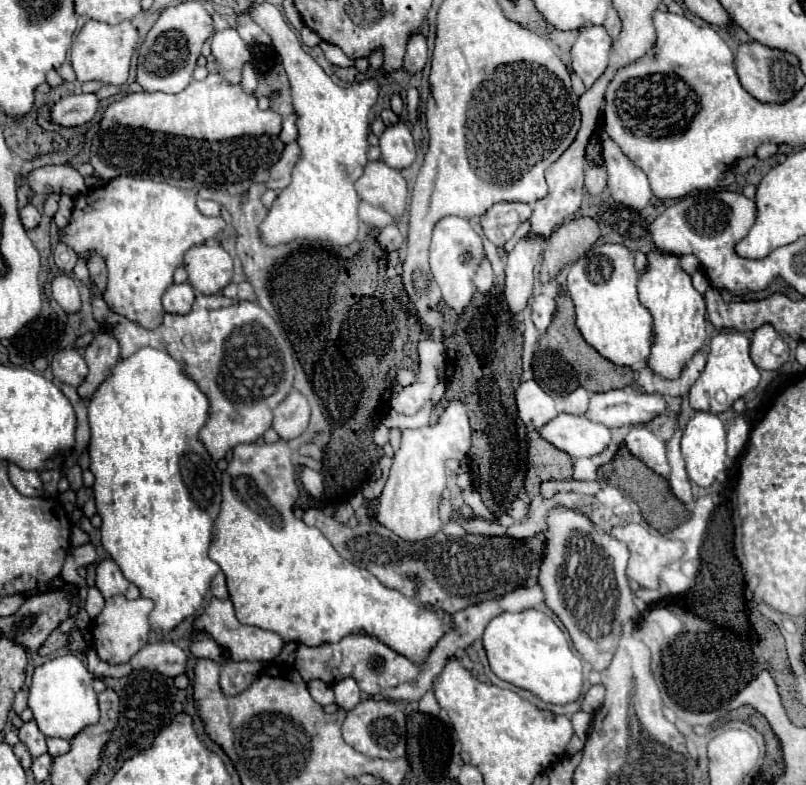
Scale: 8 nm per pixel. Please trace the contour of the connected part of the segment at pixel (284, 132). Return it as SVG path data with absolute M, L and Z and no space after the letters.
M291 114L291 116L287 116L285 120L283 120L283 128L281 128L281 134L279 134L279 138L285 142L285 144L289 144L289 142L293 142L295 138L297 138L297 126L295 126L295 114Z

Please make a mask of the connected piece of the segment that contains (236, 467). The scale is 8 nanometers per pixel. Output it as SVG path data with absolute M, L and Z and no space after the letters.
M287 442L239 444L233 448L233 460L223 474L223 502L215 520L215 538L209 556L227 576L227 588L239 622L273 630L285 642L299 640L307 646L339 642L339 638L359 630L379 638L411 662L423 664L443 634L455 628L453 616L445 610L411 602L401 592L383 586L371 572L341 558L319 528L311 528L295 518L291 504L295 504L297 496L299 486Z

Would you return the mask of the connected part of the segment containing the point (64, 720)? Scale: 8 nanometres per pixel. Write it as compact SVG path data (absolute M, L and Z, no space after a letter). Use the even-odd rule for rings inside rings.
M71 652L65 656L57 656L35 668L29 686L29 708L33 712L39 730L45 736L71 740L85 726L95 724L99 720L97 694L91 686L91 680L93 678L85 668L85 664L81 662L81 658Z

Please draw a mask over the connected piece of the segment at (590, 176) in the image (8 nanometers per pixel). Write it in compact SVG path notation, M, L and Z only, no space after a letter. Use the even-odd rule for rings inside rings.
M593 166L585 170L585 188L589 194L601 194L605 186L607 186L605 166Z

